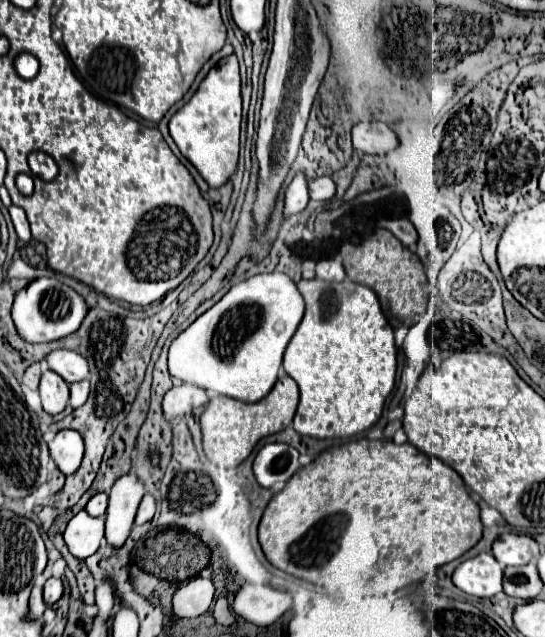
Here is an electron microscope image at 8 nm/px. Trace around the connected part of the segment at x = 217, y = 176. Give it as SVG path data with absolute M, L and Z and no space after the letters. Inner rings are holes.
M231 54L209 70L193 98L173 114L169 134L181 154L199 170L211 188L223 186L237 170L241 132L241 76L237 56Z

